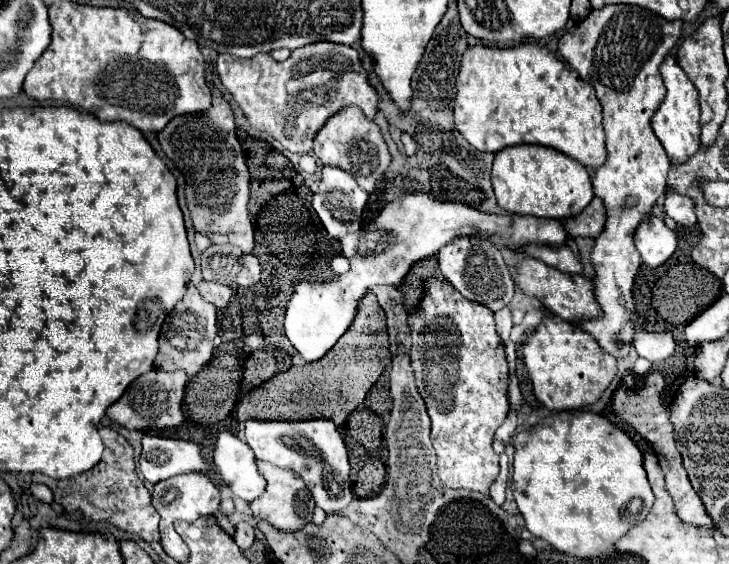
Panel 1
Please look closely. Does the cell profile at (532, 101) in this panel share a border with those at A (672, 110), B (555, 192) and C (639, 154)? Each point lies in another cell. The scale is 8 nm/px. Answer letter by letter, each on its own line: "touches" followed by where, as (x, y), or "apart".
A: apart
B: touches (549, 147)
C: touches (601, 107)

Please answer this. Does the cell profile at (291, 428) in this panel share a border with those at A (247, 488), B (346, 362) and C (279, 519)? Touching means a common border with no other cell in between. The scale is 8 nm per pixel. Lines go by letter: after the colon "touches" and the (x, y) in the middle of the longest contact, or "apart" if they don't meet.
A: touches (249, 447)
B: touches (292, 420)
C: touches (294, 472)

